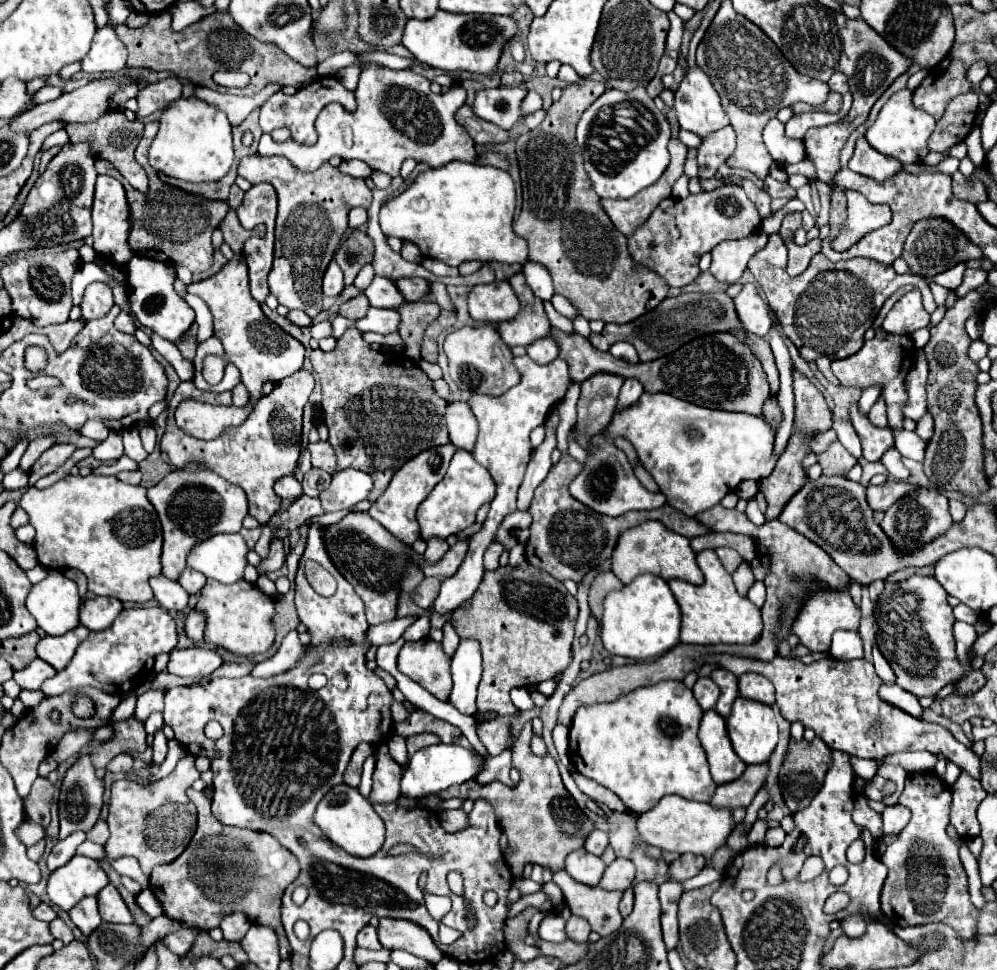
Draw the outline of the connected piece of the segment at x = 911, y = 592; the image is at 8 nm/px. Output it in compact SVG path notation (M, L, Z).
M914 575L904 583L886 583L880 595L876 617L876 645L896 673L896 685L916 697L934 697L942 687L962 677L962 667L956 661L952 625L952 607L946 601L948 593L934 581L934 577Z

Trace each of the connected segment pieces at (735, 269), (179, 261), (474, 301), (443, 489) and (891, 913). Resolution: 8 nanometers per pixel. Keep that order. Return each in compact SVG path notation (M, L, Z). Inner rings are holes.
M758 231L746 239L722 241L712 251L712 265L708 271L724 285L736 283L742 277L748 259L766 245L766 237L768 235L764 231Z
M152 121L152 123L146 123L146 129L144 129L144 137L136 149L136 159L138 163L146 169L148 173L148 179L150 179L150 189L148 193L138 193L122 175L120 171L104 161L104 159L96 159L96 171L98 173L104 173L104 175L112 175L116 177L124 189L126 189L126 197L128 197L128 207L130 207L130 247L134 253L144 253L144 255L154 255L154 259L160 259L164 263L170 263L170 265L184 265L188 267L192 273L204 273L212 267L212 255L214 255L214 249L212 249L212 231L220 225L220 221L226 217L226 213L230 211L228 203L226 201L210 201L206 197L200 197L200 195L192 195L192 193L186 193L186 191L180 191L176 187L170 187L166 185L158 173L150 167L148 163L148 149L154 141L158 133L158 121ZM170 241L170 243L176 243L172 247L176 249L166 249L164 243Z
M508 281L476 285L468 295L468 311L478 323L500 325L520 313L520 303Z
M456 449L444 479L432 489L432 493L418 507L416 519L420 523L422 539L426 539L430 535L438 535L438 537L446 539L448 535L460 533L462 529L466 529L468 525L474 523L476 511L480 509L480 505L494 499L494 491L496 491L496 485L490 477L488 469L482 467L478 461L474 461L470 451Z
M914 773L908 775L898 803L912 811L912 819L882 855L882 863L888 867L880 895L882 913L894 925L946 923L960 939L972 939L976 935L978 909L970 901L968 879L958 857L958 847L946 835L952 803L950 787L934 773Z

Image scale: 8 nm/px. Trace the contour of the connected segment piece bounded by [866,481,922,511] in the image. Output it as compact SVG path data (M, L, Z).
M886 481L884 485L869 485L866 489L868 495L868 503L874 511L886 511L892 503L896 503L898 499L902 499L908 493L914 493L922 489L920 485L914 483L904 483L904 481Z

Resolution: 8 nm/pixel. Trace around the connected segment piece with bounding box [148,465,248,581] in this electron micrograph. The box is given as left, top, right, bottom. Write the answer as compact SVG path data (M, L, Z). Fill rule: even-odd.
M192 465L172 471L158 485L148 489L148 499L156 507L164 531L162 575L172 581L176 581L186 569L186 559L200 541L206 541L216 533L240 531L242 519L248 515L248 499L244 489L228 483L210 469L196 469Z

